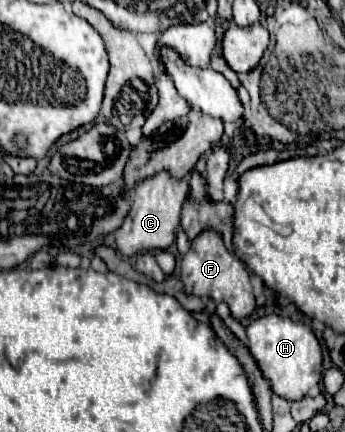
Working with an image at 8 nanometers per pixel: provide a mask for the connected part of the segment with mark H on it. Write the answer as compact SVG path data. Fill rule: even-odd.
M267 314L253 320L247 326L249 350L263 368L263 376L269 380L271 390L287 400L301 400L313 386L323 378L323 352L317 336L303 322L283 318L277 314Z

